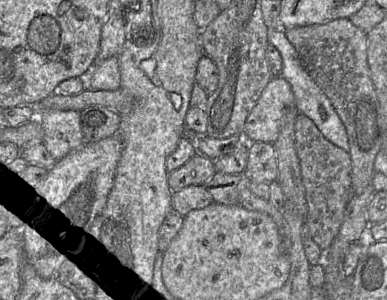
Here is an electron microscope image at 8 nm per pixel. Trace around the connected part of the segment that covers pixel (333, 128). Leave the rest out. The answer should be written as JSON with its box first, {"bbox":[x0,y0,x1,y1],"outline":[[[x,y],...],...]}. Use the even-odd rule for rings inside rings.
{"bbox":[267,27,349,153],"outline":[[[269,27],[267,40],[282,56],[283,66],[281,76],[285,78],[291,86],[295,96],[295,107],[299,113],[311,119],[328,141],[349,153],[348,137],[344,124],[333,108],[330,100],[320,90],[305,69],[297,50],[287,39],[285,30],[276,30],[275,28]]]}

